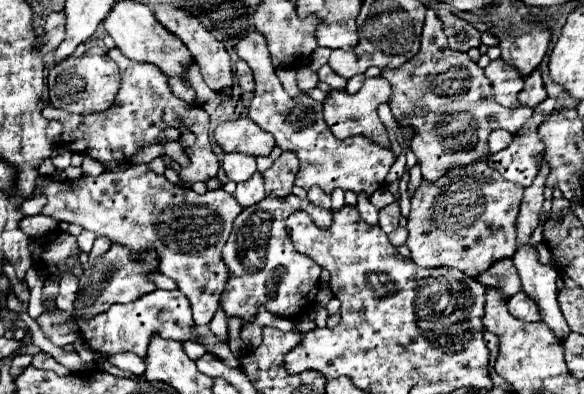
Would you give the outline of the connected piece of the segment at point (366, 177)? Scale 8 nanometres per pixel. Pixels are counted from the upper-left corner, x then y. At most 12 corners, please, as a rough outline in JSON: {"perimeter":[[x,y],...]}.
{"perimeter":[[266,40],[238,56],[256,90],[248,116],[298,156],[296,186],[372,196],[394,164],[390,148],[338,140],[322,102],[292,98]]}

